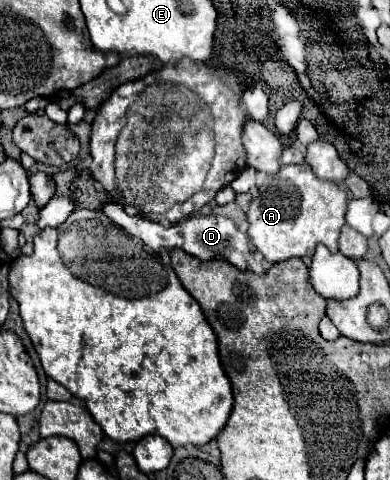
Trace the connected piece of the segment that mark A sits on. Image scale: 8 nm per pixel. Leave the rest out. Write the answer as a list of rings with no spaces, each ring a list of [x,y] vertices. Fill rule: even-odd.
[[[308,164],[280,166],[280,170],[272,176],[268,176],[264,180],[264,184],[258,188],[258,196],[252,198],[250,208],[246,212],[250,244],[272,264],[294,258],[294,256],[298,256],[298,258],[312,256],[314,248],[318,244],[324,244],[330,252],[338,252],[338,236],[340,236],[340,228],[344,226],[346,206],[348,206],[346,192],[334,182],[318,180]]]

